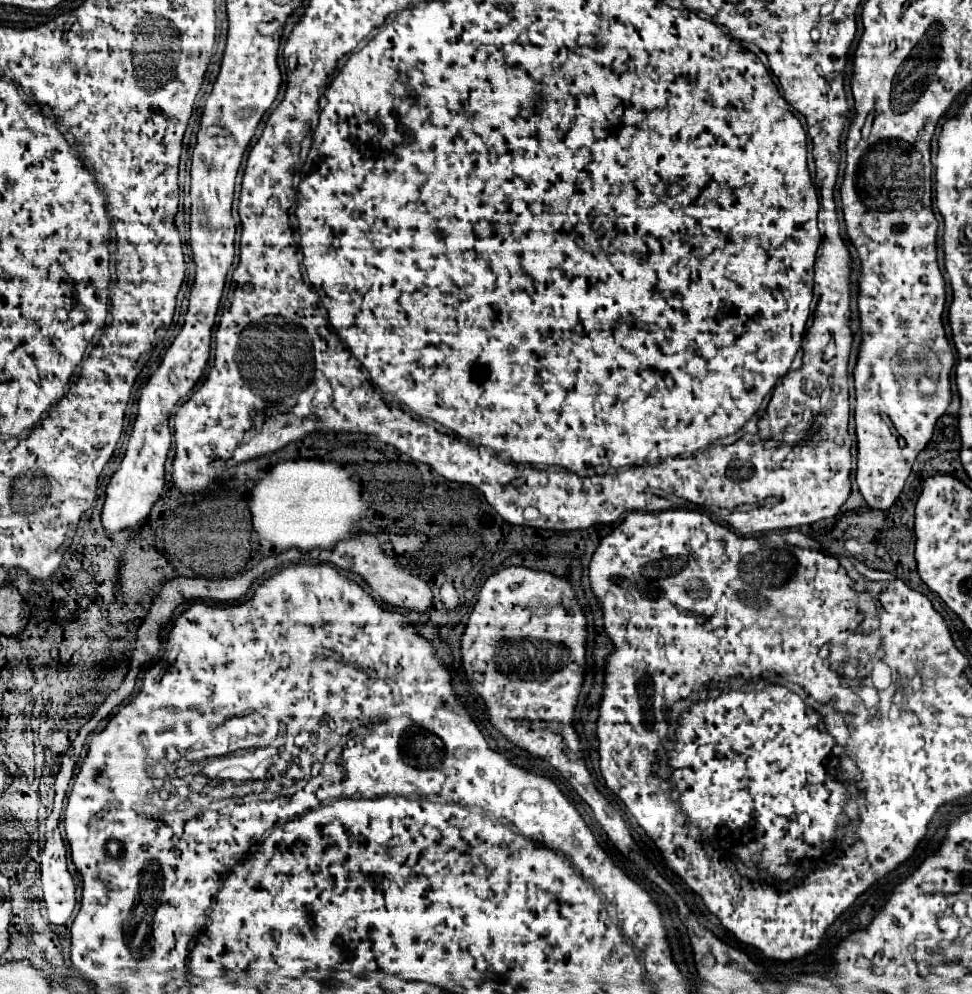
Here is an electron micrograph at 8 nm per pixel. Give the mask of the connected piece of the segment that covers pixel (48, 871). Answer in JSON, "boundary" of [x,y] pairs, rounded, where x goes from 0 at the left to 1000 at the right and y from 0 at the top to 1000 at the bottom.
{"boundary":[[[59,816],[48,824],[46,852],[42,858],[42,888],[50,927],[69,929],[77,914],[77,888],[69,876],[69,852],[59,830]]]}

